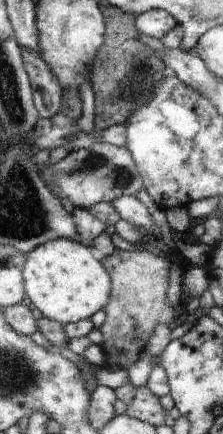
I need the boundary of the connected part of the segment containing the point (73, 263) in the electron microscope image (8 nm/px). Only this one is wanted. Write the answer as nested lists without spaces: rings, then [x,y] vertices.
[[[67,238],[49,240],[34,248],[32,252],[27,253],[22,276],[25,294],[34,304],[34,308],[39,310],[43,317],[60,322],[61,325],[70,325],[78,322],[78,320],[88,320],[96,310],[106,308],[112,286],[110,274],[92,256],[90,248]]]

